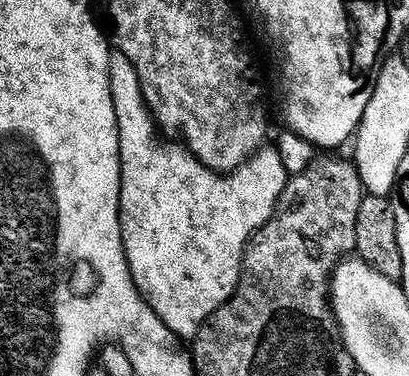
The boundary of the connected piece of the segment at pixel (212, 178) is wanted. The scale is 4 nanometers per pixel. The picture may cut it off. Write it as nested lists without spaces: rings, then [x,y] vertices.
[[[115,88],[112,92],[112,100],[115,102],[116,122],[119,126],[120,138],[120,172],[121,172],[121,190],[120,190],[120,224],[121,240],[124,243],[125,257],[128,260],[128,266],[131,270],[132,278],[140,290],[142,296],[146,299],[150,307],[161,318],[164,327],[176,334],[181,340],[191,340],[197,336],[198,330],[205,323],[207,317],[215,312],[224,302],[225,296],[231,292],[233,282],[237,278],[237,266],[240,264],[239,248],[243,244],[243,238],[248,238],[256,230],[264,226],[270,220],[277,200],[279,199],[285,185],[289,179],[289,171],[283,164],[282,158],[273,150],[262,149],[253,155],[250,155],[234,172],[220,173],[215,172],[203,163],[194,158],[188,149],[175,144],[167,146],[159,142],[159,130],[156,126],[152,113],[146,106],[145,96],[139,88],[133,90],[121,90]]]

